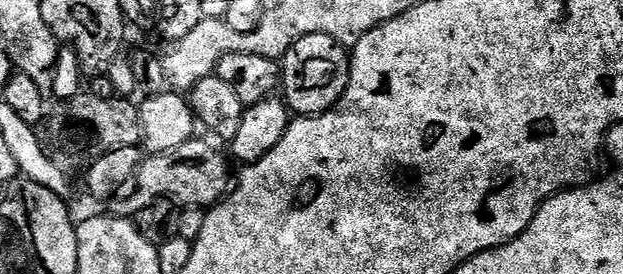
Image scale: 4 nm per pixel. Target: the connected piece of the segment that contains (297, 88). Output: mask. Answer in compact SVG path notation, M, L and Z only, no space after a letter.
M307 33L302 39L294 39L292 45L286 51L286 60L280 63L280 87L286 90L284 102L295 116L322 115L342 100L350 80L350 55L347 48L324 33Z

